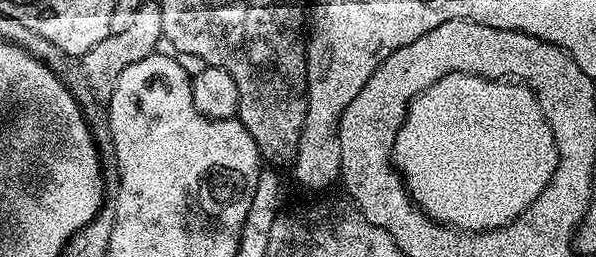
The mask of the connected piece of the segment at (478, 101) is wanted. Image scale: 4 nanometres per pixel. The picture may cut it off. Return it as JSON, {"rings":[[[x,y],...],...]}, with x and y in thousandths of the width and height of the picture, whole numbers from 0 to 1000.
{"rings":[[[753,284],[747,300],[740,300],[740,315],[720,331],[720,346],[708,354],[683,412],[683,447],[669,494],[663,553],[669,564],[669,599],[659,611],[659,642],[669,669],[676,720],[683,732],[683,755],[690,763],[696,802],[705,805],[732,868],[773,899],[826,899],[831,883],[846,883],[849,868],[861,864],[869,837],[881,829],[881,813],[888,813],[888,798],[894,798],[894,782],[901,782],[901,767],[908,767],[908,751],[921,720],[921,704],[935,658],[938,623],[938,584],[924,514],[924,490],[918,479],[914,440],[908,440],[908,409],[901,393],[901,377],[886,339],[871,315],[815,307],[787,284]]]}

